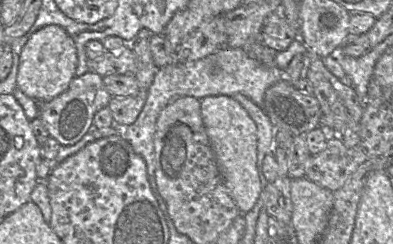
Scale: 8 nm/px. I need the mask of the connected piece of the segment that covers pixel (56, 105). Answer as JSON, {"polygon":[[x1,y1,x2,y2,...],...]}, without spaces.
{"polygon":[[89,71,79,77,75,76,66,91,50,102,43,103,39,118,51,137,62,146,71,146,80,141,87,133,93,124,95,114,102,108,106,108,112,97,105,88,102,77]]}

